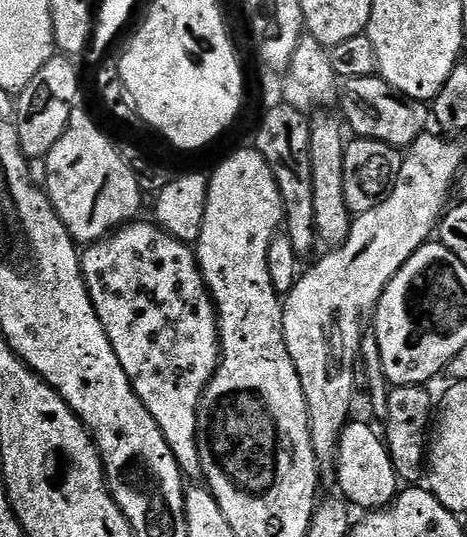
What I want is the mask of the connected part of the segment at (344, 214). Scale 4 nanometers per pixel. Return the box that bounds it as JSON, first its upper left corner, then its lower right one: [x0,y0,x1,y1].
[310,112,353,246]

